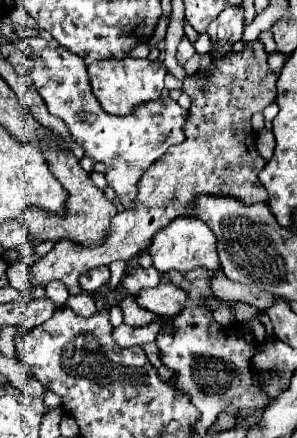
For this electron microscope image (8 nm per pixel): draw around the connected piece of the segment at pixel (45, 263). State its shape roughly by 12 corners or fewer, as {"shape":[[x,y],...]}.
{"shape":[[264,46],[186,75],[186,140],[138,184],[106,242],[58,242],[30,284],[146,250],[198,196],[266,202],[250,116],[276,100]]}

